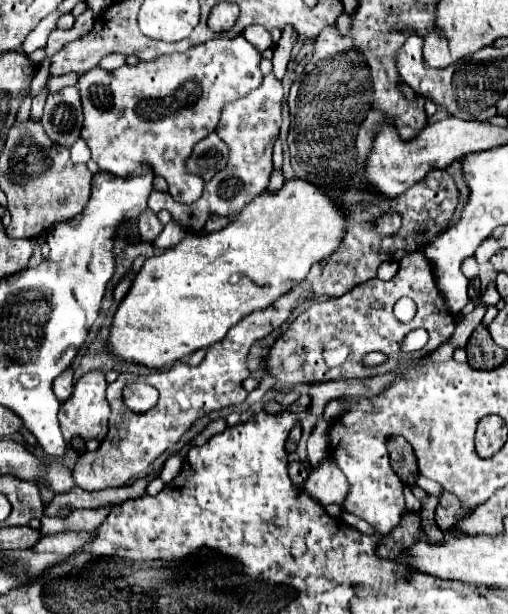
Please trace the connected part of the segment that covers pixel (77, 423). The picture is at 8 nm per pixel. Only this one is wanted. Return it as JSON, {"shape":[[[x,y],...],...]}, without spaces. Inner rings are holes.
{"shape":[[[88,372],[84,374],[76,386],[74,386],[74,396],[70,398],[70,402],[64,402],[61,404],[58,419],[63,437],[67,443],[70,442],[70,438],[74,434],[82,436],[84,440],[90,440],[90,438],[96,438],[96,440],[102,440],[108,432],[108,418],[110,418],[111,407],[106,400],[106,378],[104,378],[104,372]]]}

